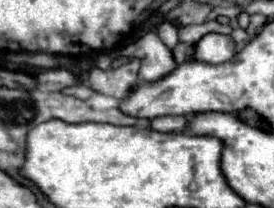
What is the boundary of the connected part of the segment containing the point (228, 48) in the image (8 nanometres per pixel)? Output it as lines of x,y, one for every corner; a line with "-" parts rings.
206,33
196,45
194,45
194,61
218,65
226,63
236,55
234,51
234,39
224,33

